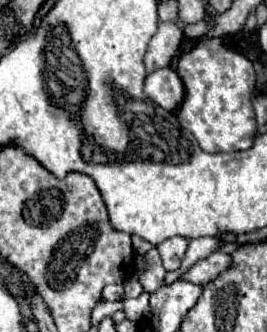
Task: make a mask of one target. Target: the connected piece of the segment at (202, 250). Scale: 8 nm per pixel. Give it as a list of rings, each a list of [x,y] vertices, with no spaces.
[[[201,237],[201,239],[193,239],[193,241],[189,243],[187,255],[185,255],[181,267],[179,267],[177,271],[169,271],[169,273],[165,275],[165,283],[173,283],[173,281],[177,281],[177,279],[179,279],[189,267],[193,267],[197,261],[207,259],[211,253],[219,251],[221,245],[223,245],[223,241],[217,239],[217,237]]]

